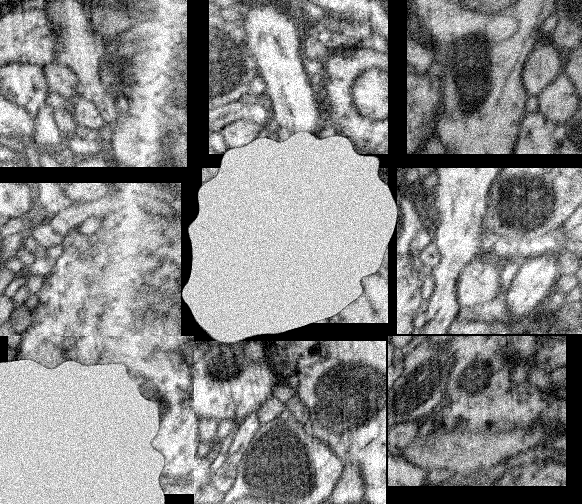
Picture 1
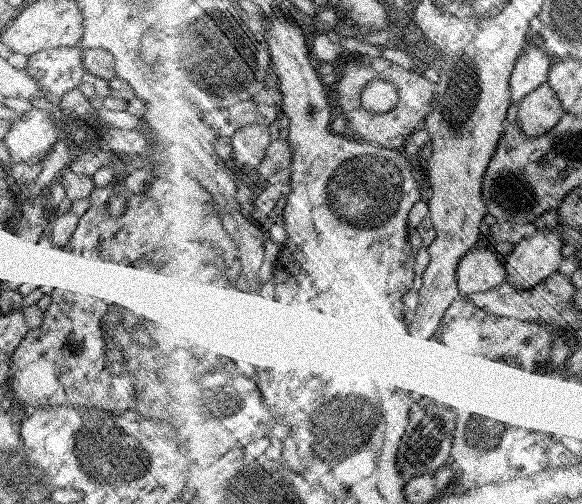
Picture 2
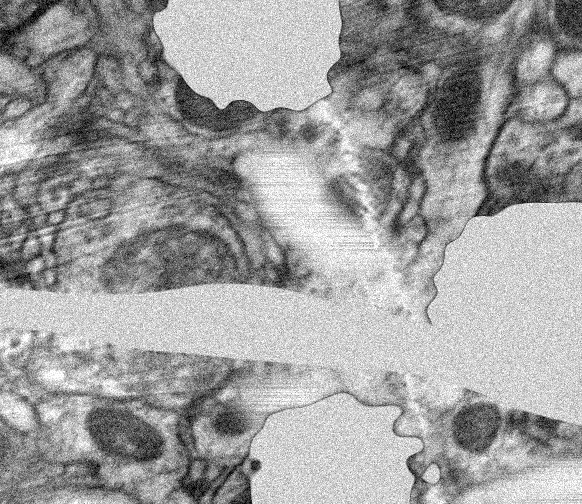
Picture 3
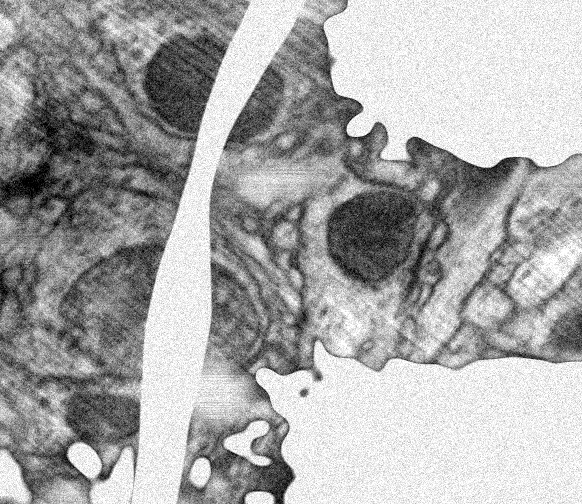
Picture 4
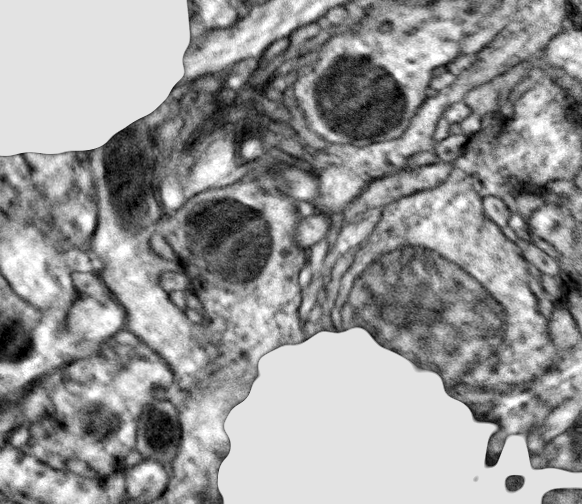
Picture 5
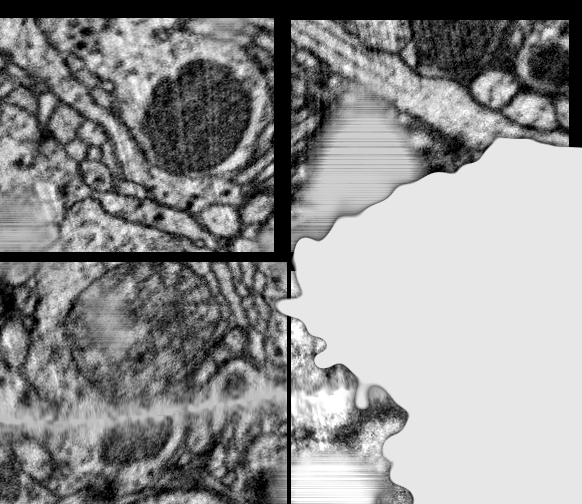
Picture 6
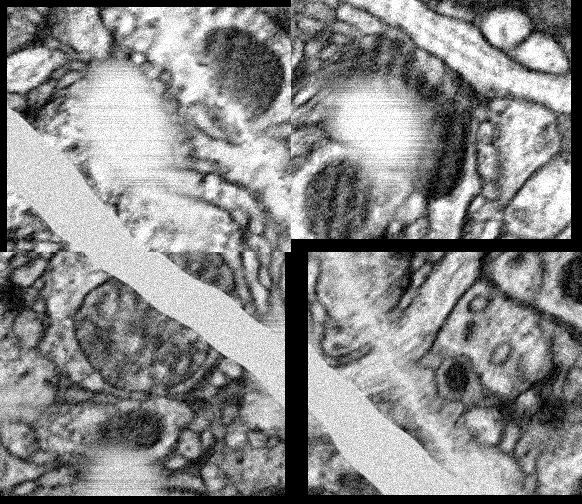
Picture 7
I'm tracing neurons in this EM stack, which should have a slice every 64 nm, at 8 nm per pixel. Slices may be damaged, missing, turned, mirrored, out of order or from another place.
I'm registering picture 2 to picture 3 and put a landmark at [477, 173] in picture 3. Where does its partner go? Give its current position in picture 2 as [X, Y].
[478, 187]

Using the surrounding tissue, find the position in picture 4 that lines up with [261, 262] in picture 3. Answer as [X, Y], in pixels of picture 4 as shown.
[278, 307]

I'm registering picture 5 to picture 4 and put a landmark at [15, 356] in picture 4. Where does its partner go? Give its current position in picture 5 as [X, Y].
[556, 363]

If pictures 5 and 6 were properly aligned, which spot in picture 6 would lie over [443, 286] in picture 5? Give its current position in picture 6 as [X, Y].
[119, 291]

